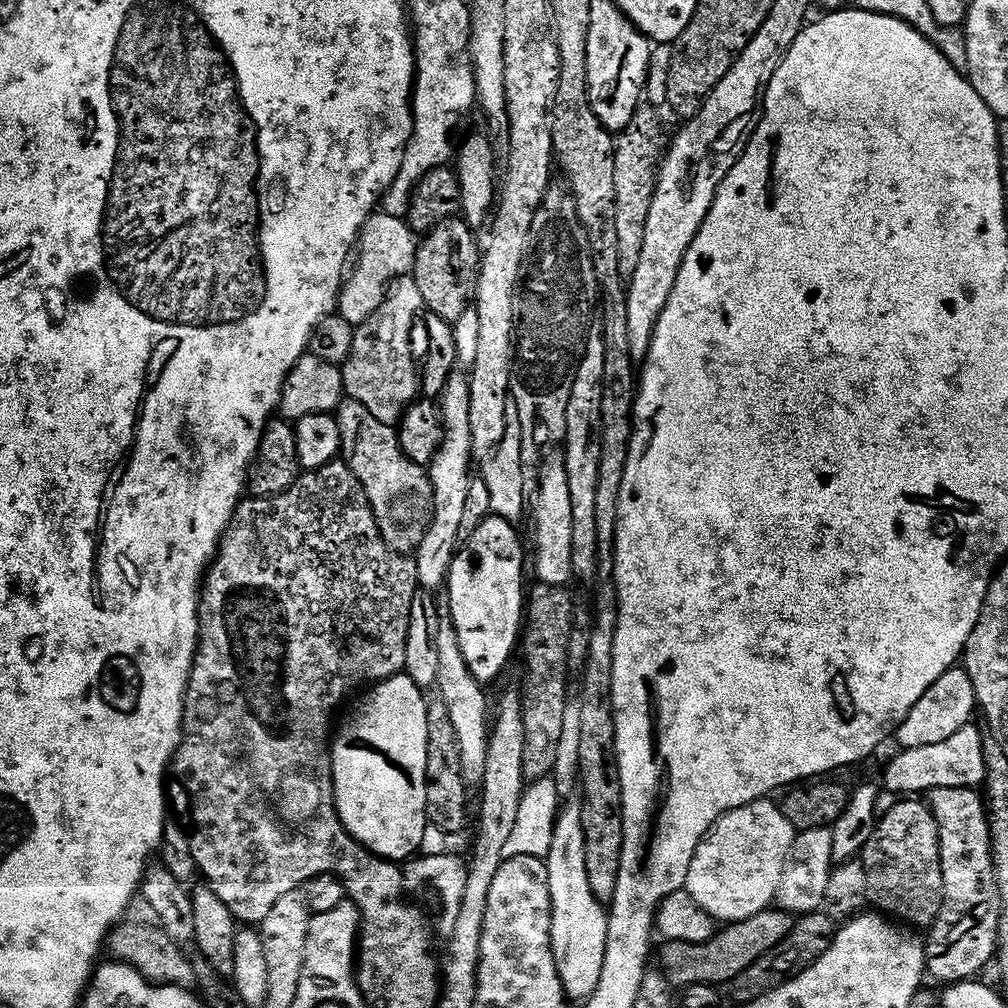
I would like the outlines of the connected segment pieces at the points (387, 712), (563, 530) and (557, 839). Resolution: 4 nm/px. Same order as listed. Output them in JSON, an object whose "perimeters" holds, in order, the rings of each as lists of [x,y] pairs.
{"perimeters":[[[[406,674],[391,676],[368,694],[357,706],[356,713],[344,725],[339,725],[332,742],[336,809],[345,830],[375,856],[404,862],[421,851],[424,831],[430,828],[427,814],[429,701],[424,700],[425,693]]],[[[545,459],[542,465],[540,483],[534,493],[536,509],[531,509],[530,520],[536,523],[536,580],[550,586],[565,587],[573,579],[572,547],[574,546],[574,510],[570,506],[570,482],[566,478],[566,466],[563,459]]],[[[567,808],[557,815],[554,838],[546,857],[552,899],[552,949],[556,969],[569,1001],[583,1002],[596,993],[598,978],[602,978],[608,913],[605,905],[594,898],[590,878],[586,878],[586,838],[580,821],[580,808]]]]}

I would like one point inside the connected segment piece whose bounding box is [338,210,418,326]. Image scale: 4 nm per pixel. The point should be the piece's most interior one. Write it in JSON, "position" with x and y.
{"position":[387,245]}

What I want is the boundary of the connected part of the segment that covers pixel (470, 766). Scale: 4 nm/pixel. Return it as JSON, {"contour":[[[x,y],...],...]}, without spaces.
{"contour":[[[438,603],[441,621],[438,626],[438,678],[436,688],[438,699],[446,706],[450,714],[450,723],[456,735],[455,755],[458,757],[458,775],[465,785],[479,786],[486,778],[486,754],[490,735],[490,708],[485,685],[479,684],[462,658],[456,627],[451,622],[452,615],[447,603]]]}

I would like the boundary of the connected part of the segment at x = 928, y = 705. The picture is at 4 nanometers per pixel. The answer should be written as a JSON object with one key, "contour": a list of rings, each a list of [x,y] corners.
{"contour":[[[963,667],[951,668],[949,672],[942,674],[942,678],[938,678],[938,682],[934,682],[934,686],[930,686],[930,690],[926,690],[926,694],[922,694],[922,698],[918,698],[914,710],[910,710],[910,714],[896,729],[894,740],[900,743],[901,749],[946,742],[946,738],[958,734],[958,730],[969,724],[973,719],[972,711],[975,713],[977,708],[974,682]]]}

